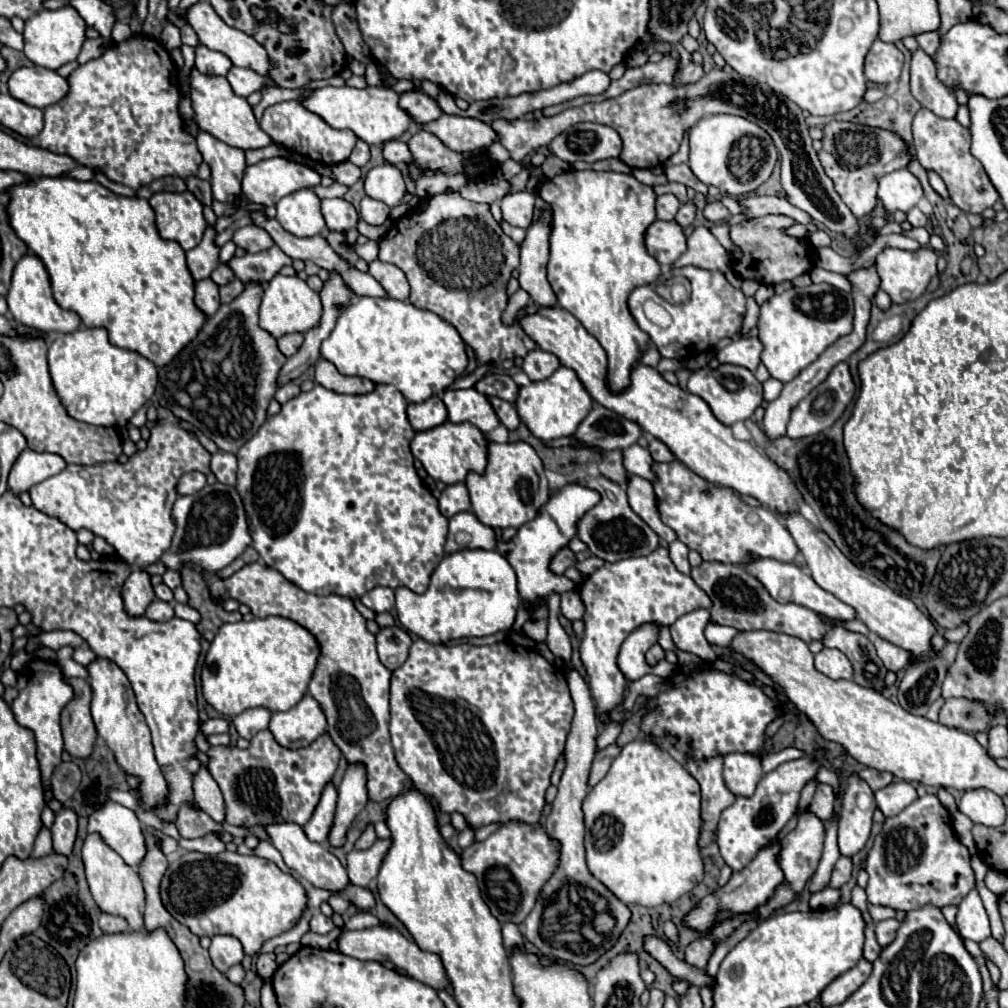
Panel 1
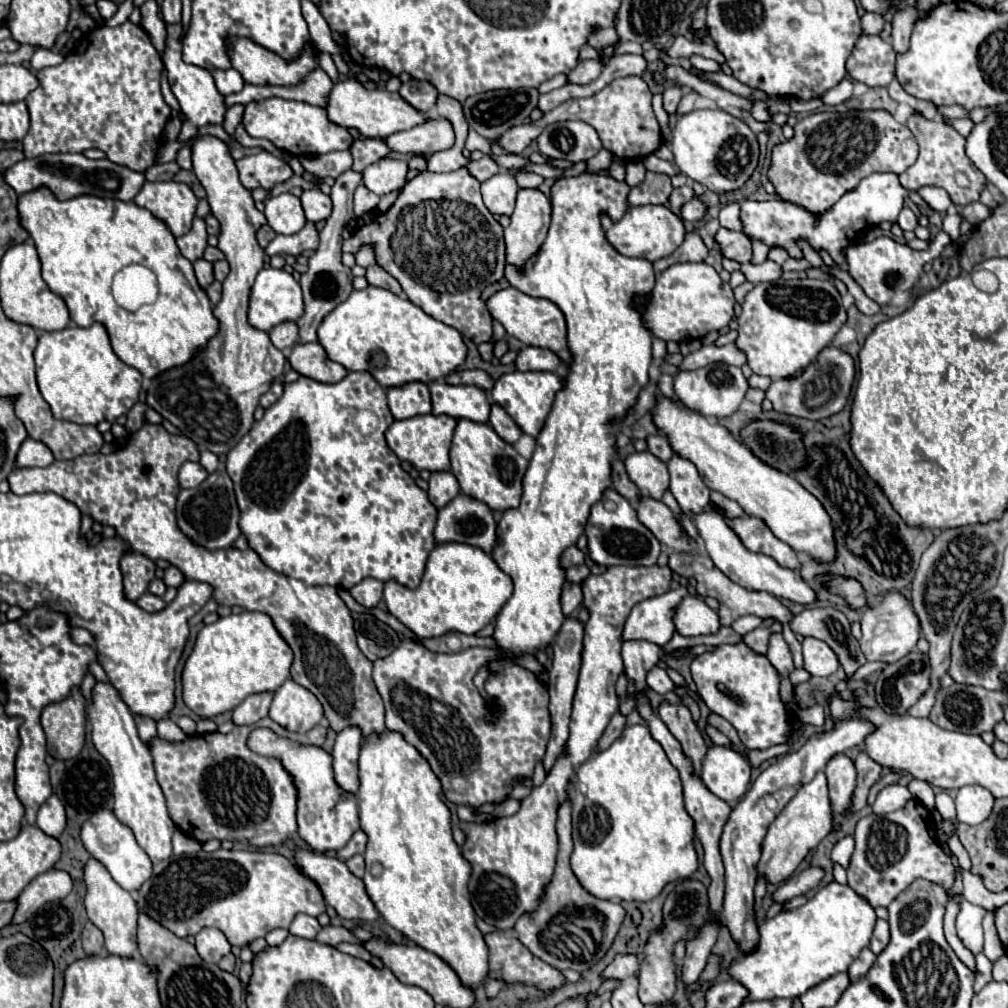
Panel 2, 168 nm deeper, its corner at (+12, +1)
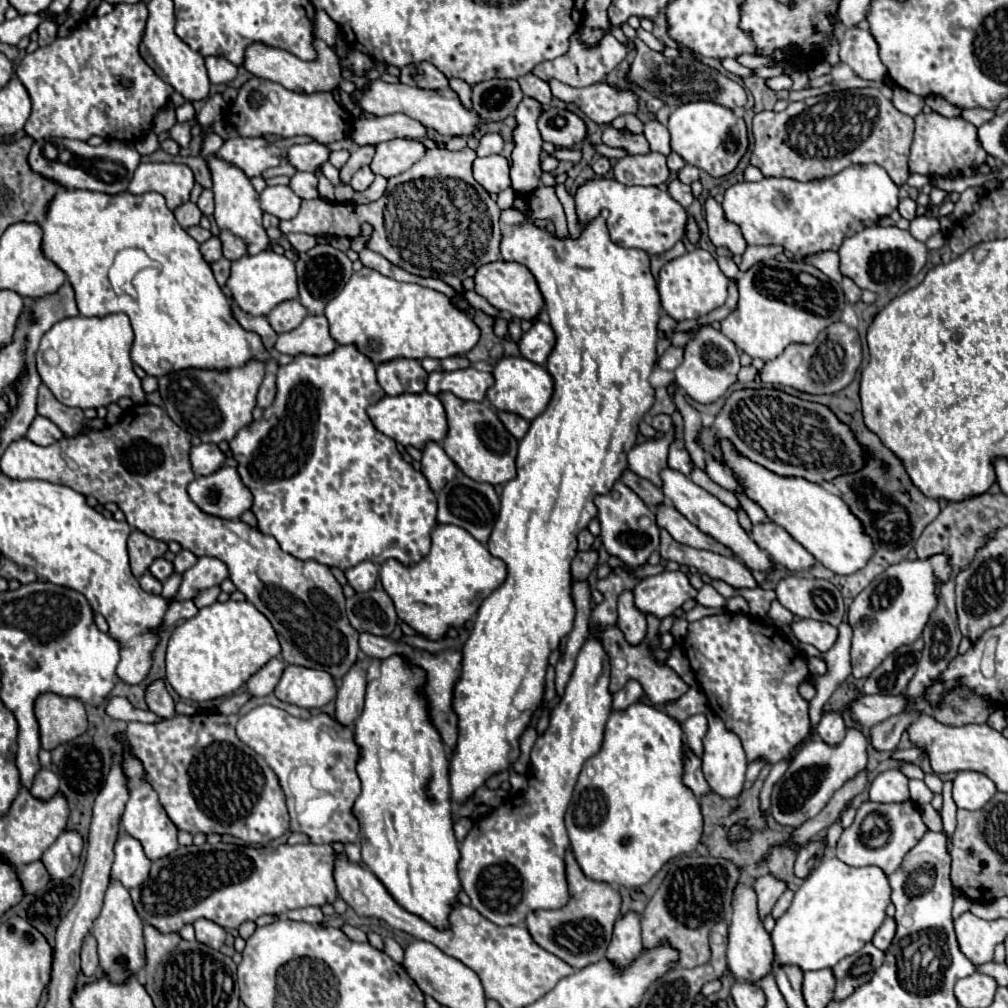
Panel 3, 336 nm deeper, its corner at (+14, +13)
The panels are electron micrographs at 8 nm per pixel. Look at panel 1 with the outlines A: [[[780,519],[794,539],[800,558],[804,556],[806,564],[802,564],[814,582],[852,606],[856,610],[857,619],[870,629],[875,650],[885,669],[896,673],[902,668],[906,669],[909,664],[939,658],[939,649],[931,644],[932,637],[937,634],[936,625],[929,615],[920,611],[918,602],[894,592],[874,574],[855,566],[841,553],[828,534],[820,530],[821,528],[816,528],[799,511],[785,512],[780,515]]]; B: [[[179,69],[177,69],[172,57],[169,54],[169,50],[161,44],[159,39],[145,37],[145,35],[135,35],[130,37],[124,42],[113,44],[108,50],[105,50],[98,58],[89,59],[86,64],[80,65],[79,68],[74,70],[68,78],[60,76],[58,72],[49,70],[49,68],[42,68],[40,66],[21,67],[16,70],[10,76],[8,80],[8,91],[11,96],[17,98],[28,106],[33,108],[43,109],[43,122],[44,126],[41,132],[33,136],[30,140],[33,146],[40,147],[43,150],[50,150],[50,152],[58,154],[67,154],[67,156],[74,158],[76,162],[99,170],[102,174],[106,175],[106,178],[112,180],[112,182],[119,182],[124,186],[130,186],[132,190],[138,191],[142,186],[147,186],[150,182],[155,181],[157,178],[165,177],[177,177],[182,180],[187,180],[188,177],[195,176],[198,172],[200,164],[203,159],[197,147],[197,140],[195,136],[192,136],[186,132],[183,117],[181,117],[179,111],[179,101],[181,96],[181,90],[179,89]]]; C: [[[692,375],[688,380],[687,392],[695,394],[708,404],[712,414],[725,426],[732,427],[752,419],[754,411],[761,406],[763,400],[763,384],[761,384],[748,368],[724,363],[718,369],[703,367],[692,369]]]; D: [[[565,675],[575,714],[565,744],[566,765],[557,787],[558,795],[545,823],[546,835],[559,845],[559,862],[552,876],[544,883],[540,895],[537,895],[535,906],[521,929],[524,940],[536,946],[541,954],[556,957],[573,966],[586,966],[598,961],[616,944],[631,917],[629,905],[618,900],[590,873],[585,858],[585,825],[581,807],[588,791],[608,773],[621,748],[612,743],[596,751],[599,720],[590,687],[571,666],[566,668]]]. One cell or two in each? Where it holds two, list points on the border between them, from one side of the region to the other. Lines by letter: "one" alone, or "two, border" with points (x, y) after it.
A: two, border (872, 636), (876, 634), (885, 641), (901, 647), (908, 654), (910, 663)
B: two, border (67, 78), (69, 89), (63, 99), (42, 108)
C: one
D: two, border (596, 751), (587, 777), (587, 783), (591, 788)

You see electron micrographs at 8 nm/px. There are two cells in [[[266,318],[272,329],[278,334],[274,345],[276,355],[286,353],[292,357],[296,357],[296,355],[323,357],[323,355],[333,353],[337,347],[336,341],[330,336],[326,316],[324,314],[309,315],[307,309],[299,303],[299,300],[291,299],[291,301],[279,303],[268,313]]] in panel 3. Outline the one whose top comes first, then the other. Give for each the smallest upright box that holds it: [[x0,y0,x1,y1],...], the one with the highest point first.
[[266,299,309,334],[274,314,337,357]]

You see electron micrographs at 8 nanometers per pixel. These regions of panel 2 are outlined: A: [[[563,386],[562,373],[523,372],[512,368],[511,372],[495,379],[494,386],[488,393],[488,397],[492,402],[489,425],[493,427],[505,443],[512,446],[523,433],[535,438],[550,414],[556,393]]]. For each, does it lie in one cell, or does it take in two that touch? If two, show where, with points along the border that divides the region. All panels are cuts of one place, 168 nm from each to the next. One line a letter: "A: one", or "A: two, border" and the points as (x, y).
A: two, border (492, 403), (497, 404), (523, 432)

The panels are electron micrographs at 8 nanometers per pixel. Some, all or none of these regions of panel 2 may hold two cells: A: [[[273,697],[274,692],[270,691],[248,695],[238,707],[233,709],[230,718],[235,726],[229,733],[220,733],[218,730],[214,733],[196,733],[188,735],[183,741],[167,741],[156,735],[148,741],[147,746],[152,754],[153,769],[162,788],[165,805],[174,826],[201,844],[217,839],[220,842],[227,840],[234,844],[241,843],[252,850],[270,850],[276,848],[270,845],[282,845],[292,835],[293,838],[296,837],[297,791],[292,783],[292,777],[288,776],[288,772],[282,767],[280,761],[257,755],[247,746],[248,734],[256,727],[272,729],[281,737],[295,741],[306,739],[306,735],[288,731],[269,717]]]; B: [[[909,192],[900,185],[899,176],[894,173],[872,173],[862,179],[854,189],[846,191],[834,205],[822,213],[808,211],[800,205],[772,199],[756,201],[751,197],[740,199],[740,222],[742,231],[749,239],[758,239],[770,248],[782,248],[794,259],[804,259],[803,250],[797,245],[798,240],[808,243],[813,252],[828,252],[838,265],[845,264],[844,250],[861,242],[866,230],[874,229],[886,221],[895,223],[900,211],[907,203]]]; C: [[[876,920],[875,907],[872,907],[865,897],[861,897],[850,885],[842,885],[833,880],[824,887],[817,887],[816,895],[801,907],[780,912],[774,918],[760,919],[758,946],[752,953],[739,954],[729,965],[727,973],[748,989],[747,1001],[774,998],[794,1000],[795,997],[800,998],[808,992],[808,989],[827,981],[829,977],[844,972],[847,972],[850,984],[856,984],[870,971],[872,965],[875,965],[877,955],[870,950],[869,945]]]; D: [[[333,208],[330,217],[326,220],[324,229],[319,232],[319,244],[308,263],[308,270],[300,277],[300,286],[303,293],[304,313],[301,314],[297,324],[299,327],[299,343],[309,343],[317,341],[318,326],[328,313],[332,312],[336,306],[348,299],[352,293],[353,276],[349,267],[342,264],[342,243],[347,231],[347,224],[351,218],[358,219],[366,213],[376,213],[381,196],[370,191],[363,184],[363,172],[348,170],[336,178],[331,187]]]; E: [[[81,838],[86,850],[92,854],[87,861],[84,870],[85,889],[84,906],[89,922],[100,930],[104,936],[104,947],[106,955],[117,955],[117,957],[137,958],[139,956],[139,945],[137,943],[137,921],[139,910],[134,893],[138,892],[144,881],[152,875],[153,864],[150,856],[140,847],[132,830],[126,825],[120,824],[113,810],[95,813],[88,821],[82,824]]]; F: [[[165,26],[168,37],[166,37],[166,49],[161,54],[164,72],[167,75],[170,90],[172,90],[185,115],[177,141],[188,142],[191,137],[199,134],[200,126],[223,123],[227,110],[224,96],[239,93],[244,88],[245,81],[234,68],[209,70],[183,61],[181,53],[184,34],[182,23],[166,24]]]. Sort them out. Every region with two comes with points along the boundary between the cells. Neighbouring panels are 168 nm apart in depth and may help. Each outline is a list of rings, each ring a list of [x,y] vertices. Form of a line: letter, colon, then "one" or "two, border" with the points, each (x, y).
A: two, border (268, 716), (259, 718), (252, 724), (235, 725)
B: one
C: two, border (868, 948), (865, 947), (859, 953), (847, 967), (847, 971)
D: two, border (362, 184), (354, 190), (352, 196), (352, 212), (354, 217)
E: two, border (92, 858), (95, 858), (122, 887), (133, 893)
F: two, border (211, 70), (210, 74), (215, 87), (223, 96)

